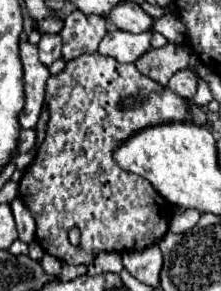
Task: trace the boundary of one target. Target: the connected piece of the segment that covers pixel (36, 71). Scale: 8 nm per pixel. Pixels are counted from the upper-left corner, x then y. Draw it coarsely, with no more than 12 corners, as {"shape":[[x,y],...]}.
{"shape":[[21,42],[25,108],[21,128],[35,128],[49,70],[37,46]]}

